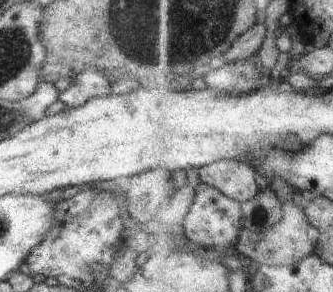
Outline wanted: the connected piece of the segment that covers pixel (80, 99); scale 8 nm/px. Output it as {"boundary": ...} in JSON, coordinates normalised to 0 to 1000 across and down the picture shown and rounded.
{"boundary":[[[264,229],[234,250],[222,277],[192,315],[180,315],[174,339],[198,370],[234,370],[270,339],[333,325],[333,274],[282,229]]]}

